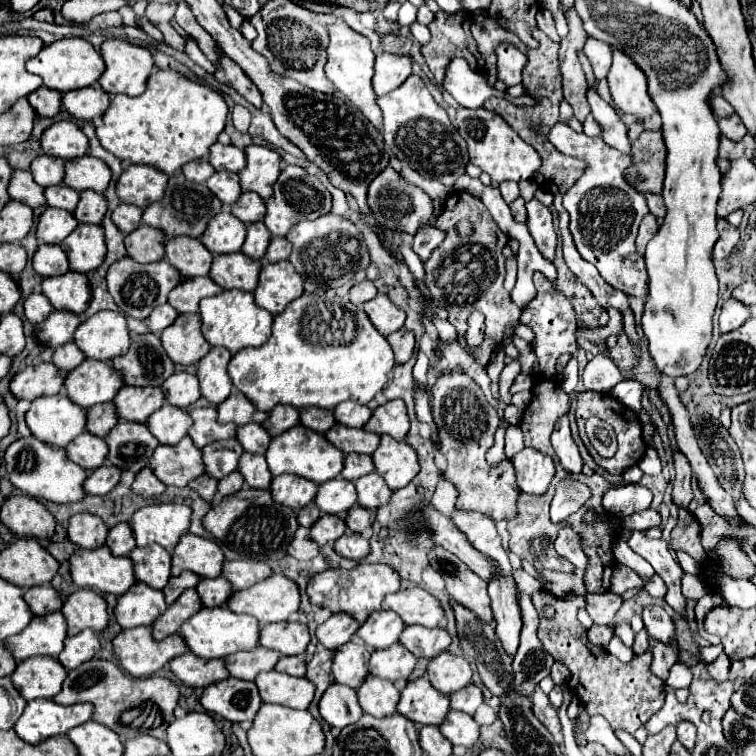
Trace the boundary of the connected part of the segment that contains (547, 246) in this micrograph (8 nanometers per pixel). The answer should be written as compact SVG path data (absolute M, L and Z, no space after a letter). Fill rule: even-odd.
M532 198L530 202L526 202L526 210L528 210L526 224L528 224L528 230L530 230L538 250L542 252L542 256L546 260L552 260L554 250L556 250L556 232L552 226L550 208L546 208L542 202Z

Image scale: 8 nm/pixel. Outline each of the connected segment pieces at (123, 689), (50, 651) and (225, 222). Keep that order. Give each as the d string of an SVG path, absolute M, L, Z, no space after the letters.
M92 658L68 672L68 678L64 680L62 690L54 696L54 702L62 706L92 702L94 704L92 720L108 726L124 742L128 742L144 734L164 740L166 728L174 722L174 708L178 704L178 698L180 698L180 690L168 678L152 676L152 678L134 680L134 678L128 678L116 664L102 658Z
M62 612L34 616L32 622L18 634L4 640L4 646L14 654L16 662L30 656L52 656L56 658L64 648L66 618Z
M222 210L208 222L204 246L214 254L238 252L246 240L246 226L230 210Z

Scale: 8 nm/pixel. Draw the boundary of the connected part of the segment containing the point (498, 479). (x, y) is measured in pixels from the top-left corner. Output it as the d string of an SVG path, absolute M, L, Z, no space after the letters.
M454 368L448 374L440 374L436 384L432 386L432 416L438 428L440 446L456 446L458 452L442 452L448 466L442 472L446 480L450 480L458 488L456 508L476 510L490 516L494 522L510 520L516 516L516 498L518 484L514 476L514 467L509 460L501 461L496 468L488 466L484 454L494 444L494 434L500 426L498 412L484 398L480 386L462 372L462 368Z

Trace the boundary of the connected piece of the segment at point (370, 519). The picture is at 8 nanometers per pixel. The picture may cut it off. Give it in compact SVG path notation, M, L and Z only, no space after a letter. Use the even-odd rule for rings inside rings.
M354 506L348 510L348 516L346 516L346 524L352 532L358 532L362 534L364 530L368 530L376 520L376 514L372 510L366 510L362 506Z

